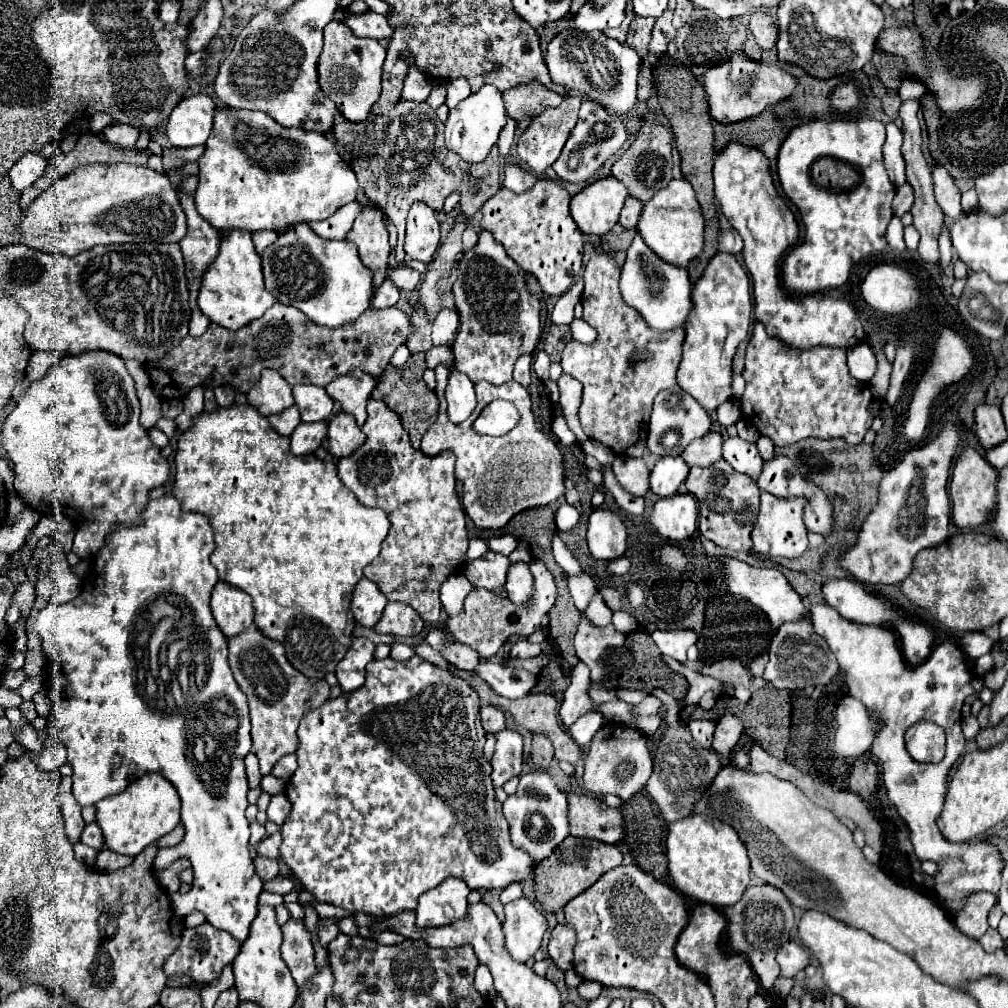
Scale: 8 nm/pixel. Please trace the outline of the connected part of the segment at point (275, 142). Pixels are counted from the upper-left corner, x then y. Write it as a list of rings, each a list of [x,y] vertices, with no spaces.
[[[217,108],[213,118],[213,132],[205,144],[205,152],[197,160],[199,186],[195,192],[197,212],[215,228],[237,228],[247,232],[271,230],[285,232],[293,224],[319,222],[329,218],[337,208],[353,202],[359,192],[357,178],[351,166],[337,154],[335,144],[321,132],[307,132],[301,128],[283,128],[265,112],[247,112]]]

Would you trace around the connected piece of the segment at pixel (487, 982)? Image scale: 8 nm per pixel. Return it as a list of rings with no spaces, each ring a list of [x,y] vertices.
[[[479,966],[477,972],[475,972],[475,988],[481,990],[483,996],[485,996],[487,1000],[491,1000],[491,1002],[497,998],[495,988],[493,988],[493,976],[487,972],[485,966]]]

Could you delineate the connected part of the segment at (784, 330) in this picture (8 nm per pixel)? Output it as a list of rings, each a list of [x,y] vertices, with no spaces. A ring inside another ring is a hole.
[[[739,142],[727,144],[715,156],[713,192],[715,192],[715,200],[721,206],[725,218],[729,220],[729,224],[743,238],[745,246],[743,246],[741,254],[743,254],[745,266],[747,266],[751,282],[753,282],[753,312],[755,312],[755,318],[765,326],[769,338],[777,338],[783,344],[787,344],[789,348],[799,348],[799,350],[809,350],[809,348],[815,348],[815,346],[853,348],[853,346],[861,344],[865,340],[865,330],[859,322],[854,307],[843,298],[843,294],[839,290],[819,292],[819,296],[791,296],[791,294],[783,292],[781,282],[777,280],[777,268],[779,268],[779,262],[781,262],[785,250],[795,246],[797,236],[799,236],[799,228],[797,228],[793,212],[789,210],[785,200],[779,196],[779,192],[773,184],[771,164],[769,164],[767,156],[761,150],[749,148],[749,146],[739,144]]]

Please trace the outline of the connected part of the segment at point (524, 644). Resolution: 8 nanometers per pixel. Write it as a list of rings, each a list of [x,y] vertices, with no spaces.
[[[519,640],[511,646],[511,652],[509,656],[515,656],[515,658],[533,658],[533,656],[539,656],[541,654],[541,646],[539,644],[533,644],[529,640]]]

